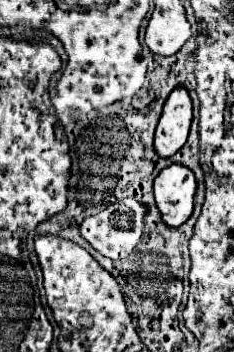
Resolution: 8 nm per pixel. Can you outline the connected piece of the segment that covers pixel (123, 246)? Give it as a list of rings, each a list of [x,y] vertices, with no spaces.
[[[123,198],[115,204],[109,204],[105,210],[101,210],[95,216],[89,216],[81,222],[81,236],[103,256],[111,258],[111,260],[123,260],[127,258],[133,248],[137,246],[137,242],[143,236],[143,228],[145,228],[145,214],[147,208],[145,204],[137,202],[135,198]]]

